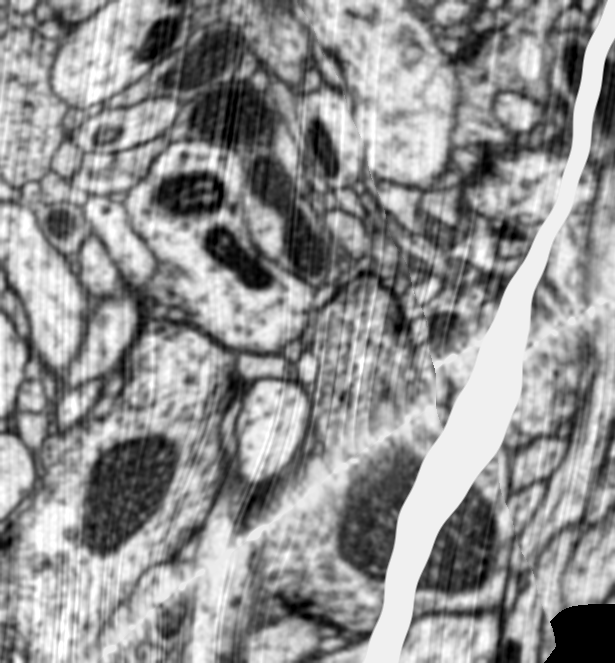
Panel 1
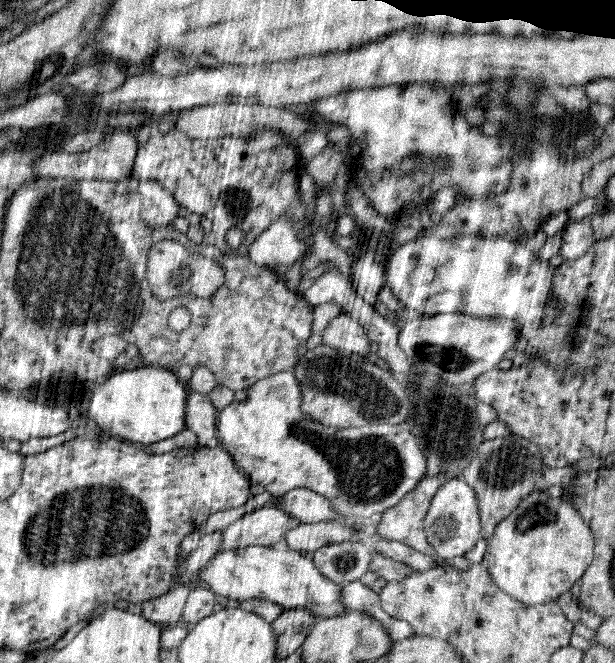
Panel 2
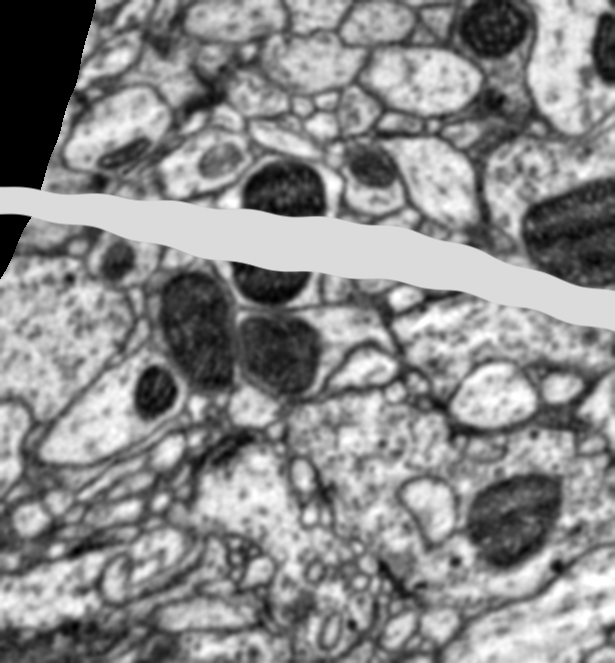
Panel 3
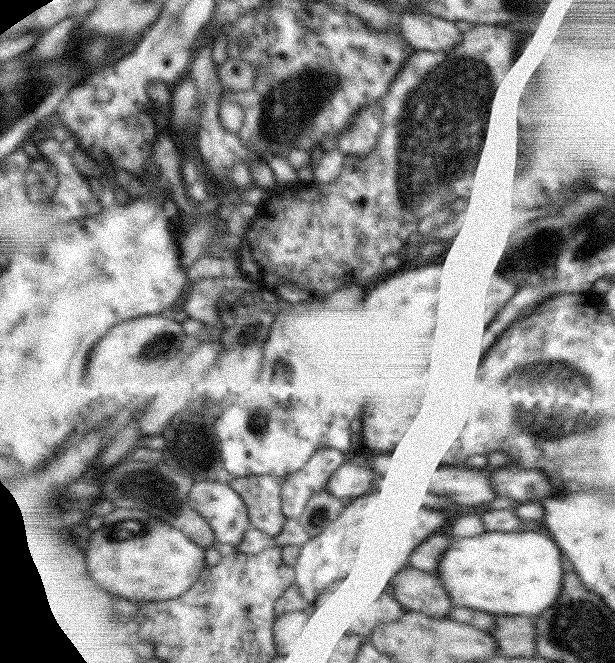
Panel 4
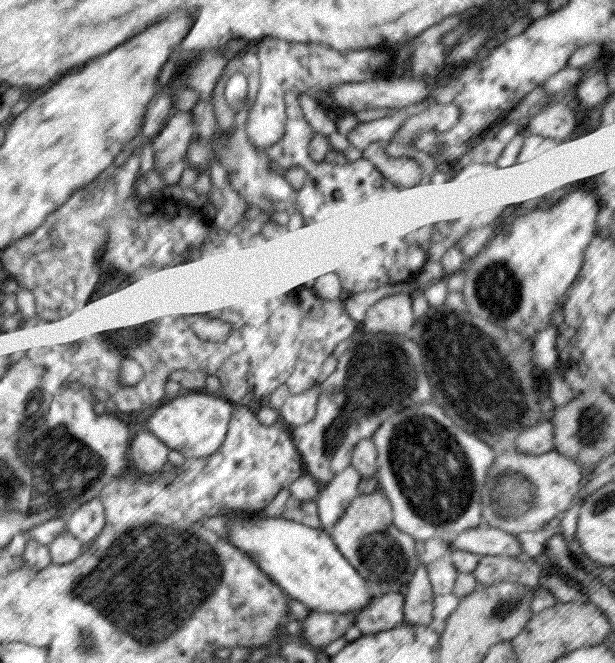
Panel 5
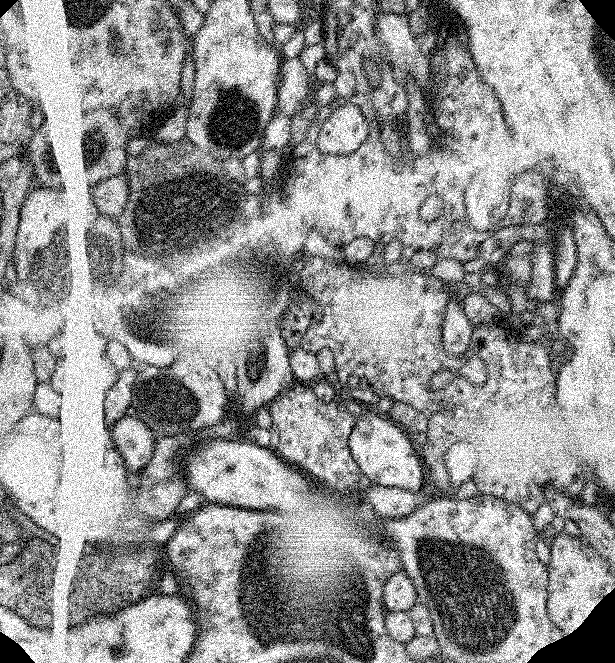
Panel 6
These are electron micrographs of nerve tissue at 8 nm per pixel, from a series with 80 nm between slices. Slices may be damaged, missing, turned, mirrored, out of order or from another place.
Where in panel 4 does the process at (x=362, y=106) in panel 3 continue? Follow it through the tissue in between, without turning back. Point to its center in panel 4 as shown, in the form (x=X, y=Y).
(x=417, y=586)

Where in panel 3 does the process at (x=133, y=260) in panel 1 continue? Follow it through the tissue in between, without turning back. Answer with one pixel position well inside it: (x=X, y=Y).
(x=339, y=286)

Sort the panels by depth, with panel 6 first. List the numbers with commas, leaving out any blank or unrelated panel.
6, 5, 3, 2, 1, 4

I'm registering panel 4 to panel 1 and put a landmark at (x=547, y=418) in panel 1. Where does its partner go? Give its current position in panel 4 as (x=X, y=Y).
(x=341, y=33)

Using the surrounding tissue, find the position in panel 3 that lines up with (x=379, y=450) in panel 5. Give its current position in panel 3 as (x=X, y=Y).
(x=309, y=290)

